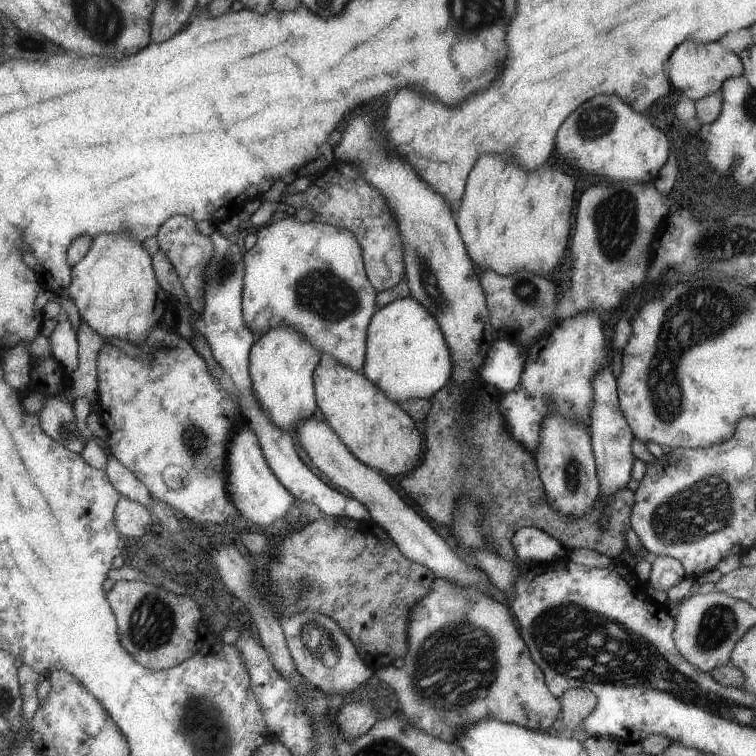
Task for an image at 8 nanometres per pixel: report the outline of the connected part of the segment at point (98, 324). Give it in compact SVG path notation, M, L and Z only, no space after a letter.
M125 232L103 233L92 238L87 253L72 267L70 284L64 291L71 299L82 321L86 321L101 337L115 337L127 343L143 343L149 331L162 319L169 304L169 295L156 282L152 256L143 250L142 242Z

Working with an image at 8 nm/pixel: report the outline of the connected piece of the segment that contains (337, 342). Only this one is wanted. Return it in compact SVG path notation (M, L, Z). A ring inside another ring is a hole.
M283 218L277 220L271 225L262 225L256 231L257 241L250 250L246 251L246 256L243 256L245 262L245 281L242 284L242 318L249 326L252 332L255 332L257 338L263 333L268 332L271 328L278 327L281 324L290 325L299 333L302 333L310 342L310 345L318 349L321 356L325 360L331 360L336 363L343 364L357 372L362 371L363 364L366 361L366 335L369 328L370 320L377 311L377 290L370 284L366 278L365 262L362 261L362 248L355 239L355 236L346 229L332 227L331 225L323 225L310 220L307 223L296 221L292 218Z

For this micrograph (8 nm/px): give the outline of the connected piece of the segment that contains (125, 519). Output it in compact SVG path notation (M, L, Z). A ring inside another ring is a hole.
M121 498L119 508L115 508L115 524L119 524L119 533L135 540L147 537L152 523L145 508L137 502Z

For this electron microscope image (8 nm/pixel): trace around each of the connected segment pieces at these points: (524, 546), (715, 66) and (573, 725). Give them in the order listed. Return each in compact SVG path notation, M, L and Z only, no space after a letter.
M522 527L515 532L511 545L514 555L525 565L556 563L566 559L568 551L561 542L534 527Z
M687 40L687 44L681 44L679 48L675 48L675 52L671 52L671 60L667 60L667 66L666 76L670 77L671 87L693 102L719 91L727 79L742 72L738 57L719 41L699 43Z
M578 687L567 690L560 696L559 701L562 704L559 720L564 730L581 729L582 721L597 706L597 698L594 694Z

